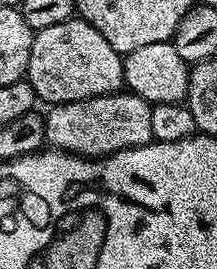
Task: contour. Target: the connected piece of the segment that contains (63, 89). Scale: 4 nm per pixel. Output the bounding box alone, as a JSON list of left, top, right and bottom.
[24,18,123,106]

